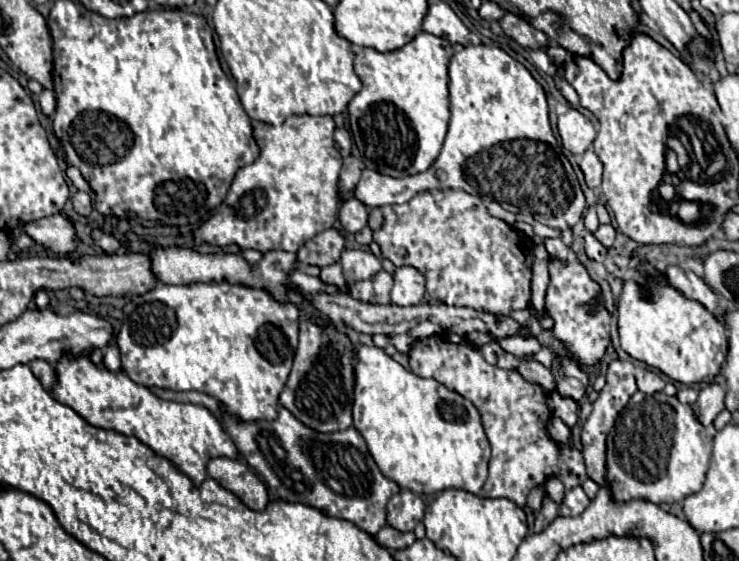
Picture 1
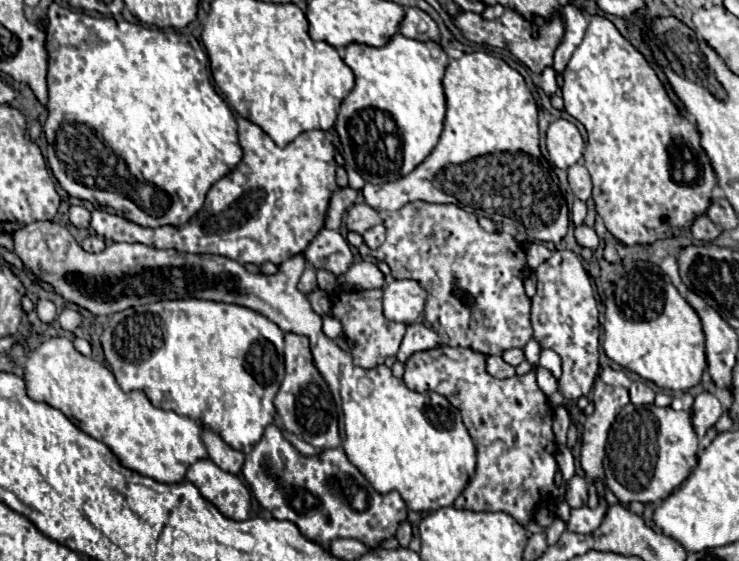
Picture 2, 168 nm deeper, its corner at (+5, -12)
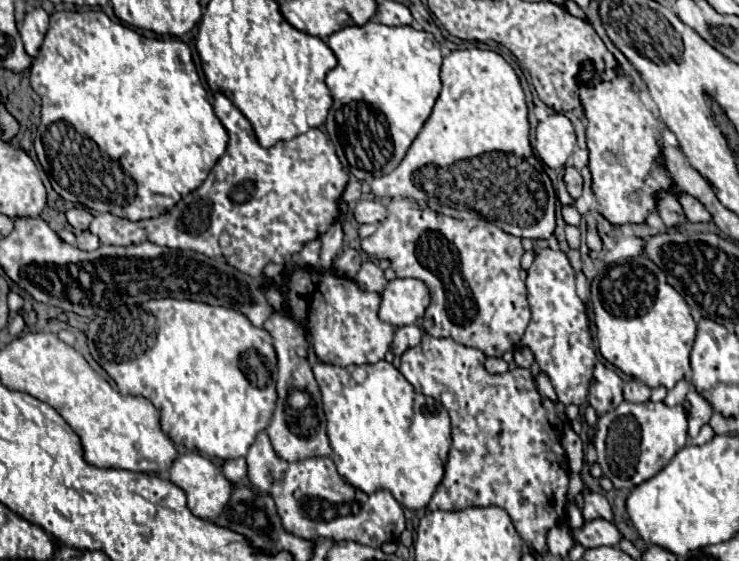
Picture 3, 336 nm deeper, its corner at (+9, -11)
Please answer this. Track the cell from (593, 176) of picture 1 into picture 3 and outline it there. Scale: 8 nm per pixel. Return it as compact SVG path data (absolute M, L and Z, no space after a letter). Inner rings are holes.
M566 165L566 171L564 171L564 183L566 183L566 189L568 193L578 199L580 193L582 193L582 175L572 167L572 165Z

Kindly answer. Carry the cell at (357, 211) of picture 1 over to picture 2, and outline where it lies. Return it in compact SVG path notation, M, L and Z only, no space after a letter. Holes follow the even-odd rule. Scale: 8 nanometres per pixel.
M356 202L348 212L346 226L348 226L348 230L364 234L368 228L372 228L380 222L382 222L382 214L378 210L374 210L372 206L368 206L364 202Z

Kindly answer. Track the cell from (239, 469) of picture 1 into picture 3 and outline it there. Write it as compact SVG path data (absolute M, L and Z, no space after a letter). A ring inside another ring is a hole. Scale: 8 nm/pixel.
M198 453L180 455L170 467L170 481L186 491L190 511L202 519L216 519L222 513L222 509L228 505L228 499L232 495L232 483L222 475L222 471L210 459Z

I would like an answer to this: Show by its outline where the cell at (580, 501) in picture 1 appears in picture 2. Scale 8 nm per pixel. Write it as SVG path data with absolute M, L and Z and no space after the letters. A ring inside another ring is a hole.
M599 497L598 506L596 508L576 508L570 514L570 522L568 522L568 530L570 532L578 532L578 534L592 534L604 520L604 512L608 510L608 504L604 498Z

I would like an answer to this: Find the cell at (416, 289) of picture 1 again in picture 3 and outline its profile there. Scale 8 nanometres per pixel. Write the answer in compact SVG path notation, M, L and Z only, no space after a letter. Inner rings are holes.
M394 279L388 281L382 291L380 303L380 319L394 325L410 325L416 323L418 317L424 315L424 309L430 303L430 291L420 279Z

